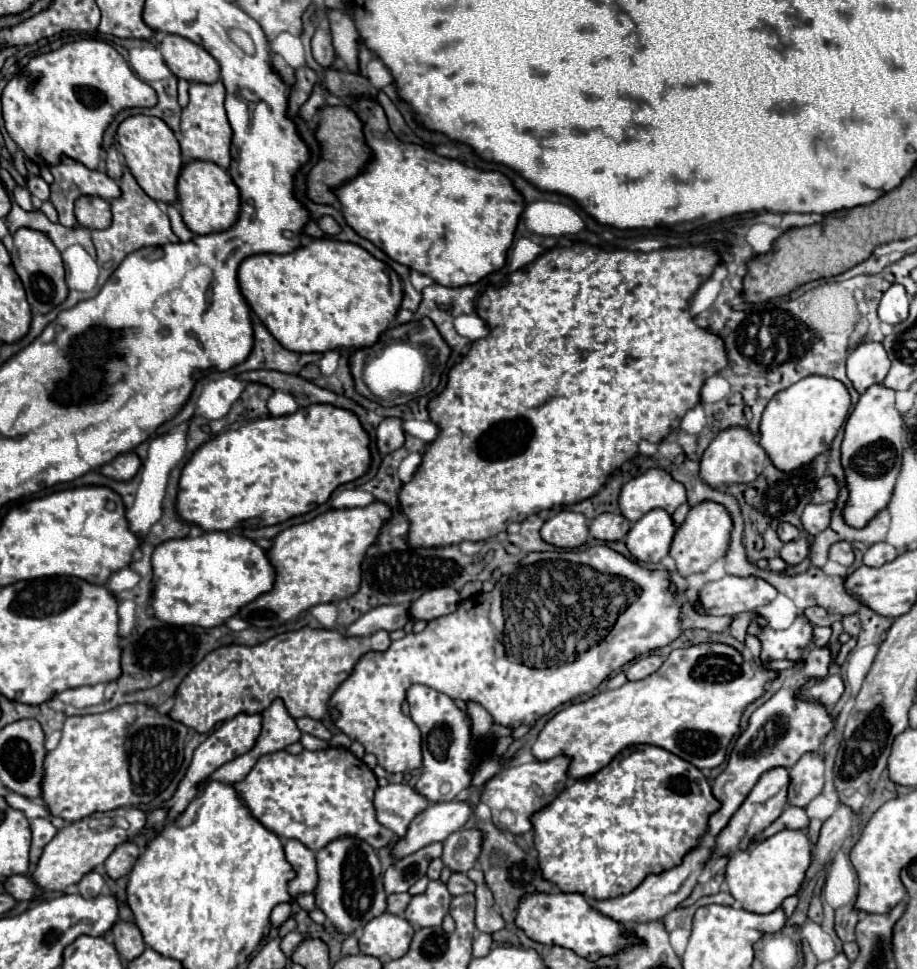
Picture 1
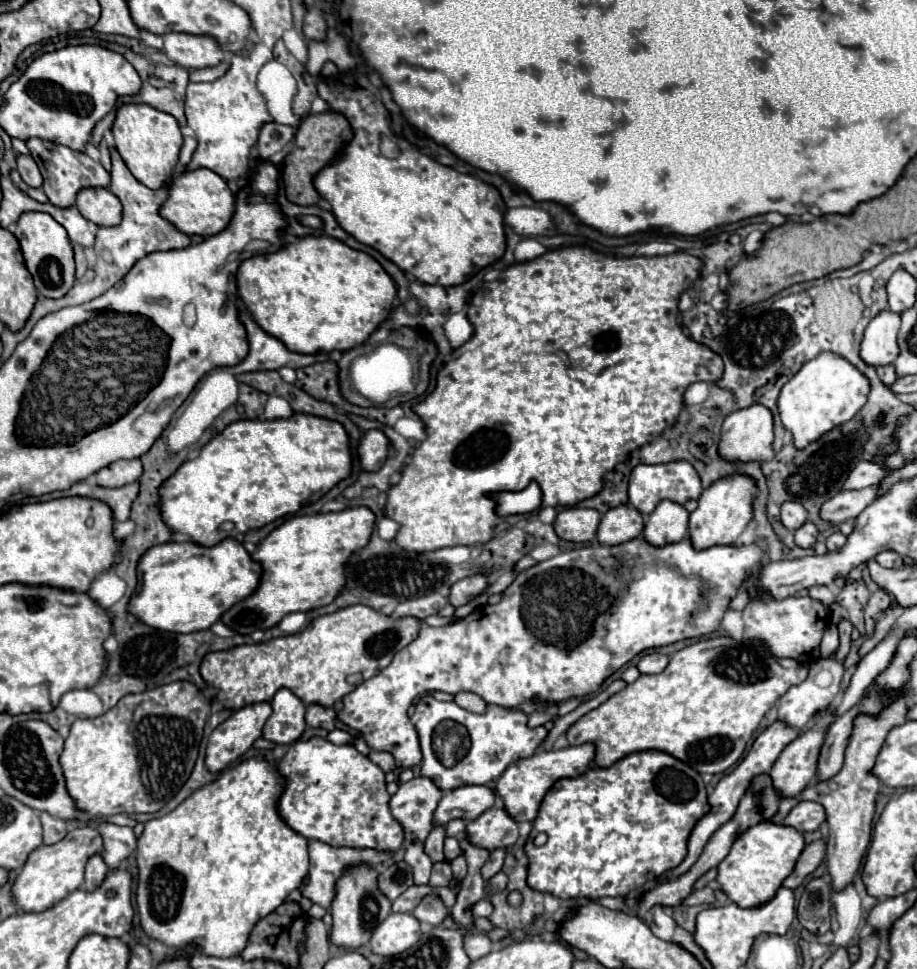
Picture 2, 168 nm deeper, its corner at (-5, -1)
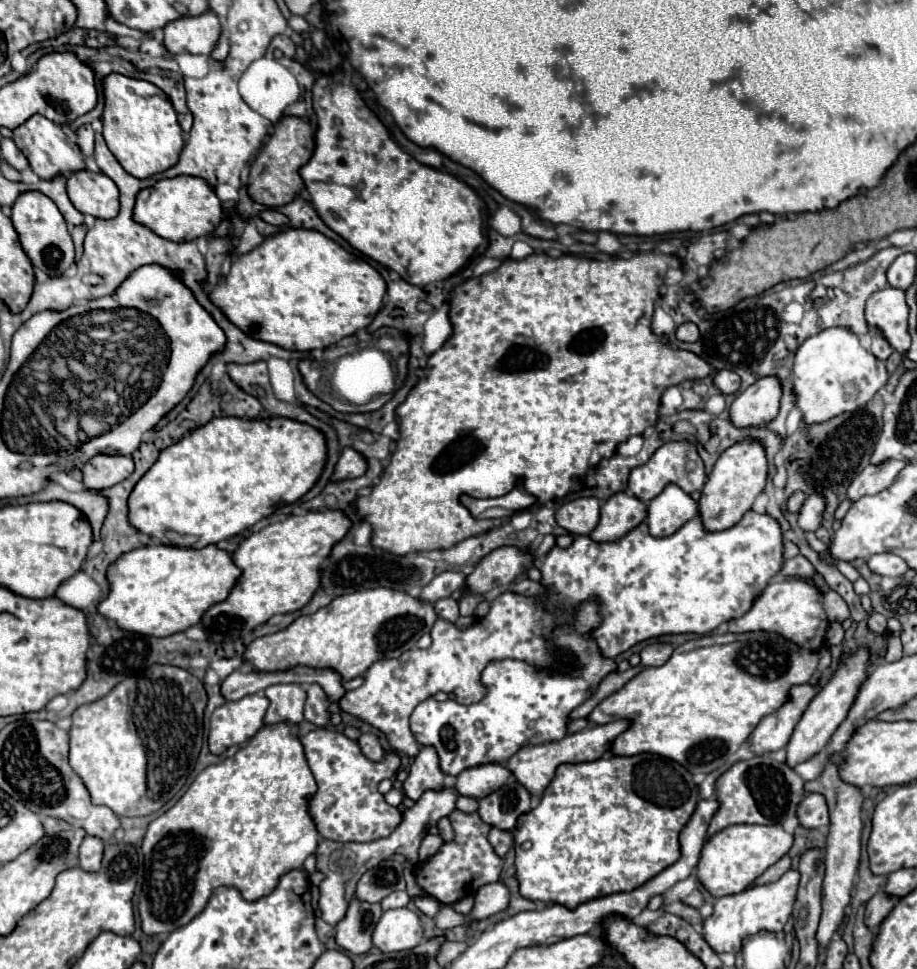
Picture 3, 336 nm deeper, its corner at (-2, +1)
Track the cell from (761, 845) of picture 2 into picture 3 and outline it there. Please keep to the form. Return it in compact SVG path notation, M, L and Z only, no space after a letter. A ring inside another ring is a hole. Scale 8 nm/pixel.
M729 825L705 841L697 865L697 877L713 897L741 893L765 869L777 863L791 845L793 835L789 835L781 825Z

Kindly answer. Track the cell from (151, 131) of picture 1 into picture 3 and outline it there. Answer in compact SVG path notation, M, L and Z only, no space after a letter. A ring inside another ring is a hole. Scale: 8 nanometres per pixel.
M117 73L107 75L101 85L105 97L105 109L101 117L103 137L121 167L137 179L147 179L173 167L179 161L185 141L169 97L149 81L129 79L127 75Z

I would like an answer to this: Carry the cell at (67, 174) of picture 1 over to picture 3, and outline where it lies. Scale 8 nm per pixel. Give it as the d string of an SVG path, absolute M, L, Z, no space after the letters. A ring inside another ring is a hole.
M33 115L21 127L13 129L13 141L23 151L23 155L29 161L29 165L33 167L33 171L41 179L53 179L55 175L61 175L61 173L63 175L69 175L73 171L85 169L85 163L81 159L81 151L75 145L75 141L71 141L57 123L49 121L43 115Z

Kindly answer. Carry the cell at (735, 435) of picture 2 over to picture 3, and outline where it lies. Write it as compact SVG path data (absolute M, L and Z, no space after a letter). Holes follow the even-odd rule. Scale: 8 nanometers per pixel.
M767 375L757 379L751 387L741 391L735 401L731 403L731 421L737 427L747 425L761 425L763 421L775 419L779 411L783 389L781 381L775 375Z

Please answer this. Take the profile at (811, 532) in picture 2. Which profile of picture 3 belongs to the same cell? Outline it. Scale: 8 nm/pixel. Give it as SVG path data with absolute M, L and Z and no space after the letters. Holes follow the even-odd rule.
M809 495L799 511L799 527L803 531L817 531L817 527L821 525L823 511L825 511L825 497Z

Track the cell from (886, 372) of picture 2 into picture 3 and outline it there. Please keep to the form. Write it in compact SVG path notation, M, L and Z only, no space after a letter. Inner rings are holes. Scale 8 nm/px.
M873 329L871 331L871 353L877 359L885 361L891 355L891 351L893 351L893 347L889 347L889 341L881 335L881 331L879 329Z

